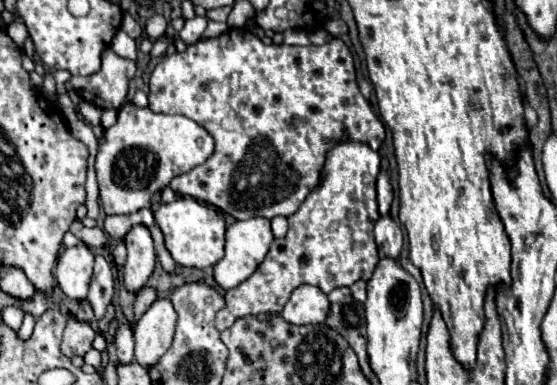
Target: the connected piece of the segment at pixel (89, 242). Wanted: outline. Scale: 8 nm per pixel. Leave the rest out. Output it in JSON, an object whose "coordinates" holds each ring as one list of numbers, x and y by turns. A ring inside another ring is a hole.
{"coordinates":[[74,220,74,222,72,222,70,232,72,232,74,236,78,236,78,238,80,238,86,246,90,246,90,248,100,248,100,246,104,246,104,242,106,242,106,236,104,236,104,232,102,232,100,228,86,228,80,220]]}

